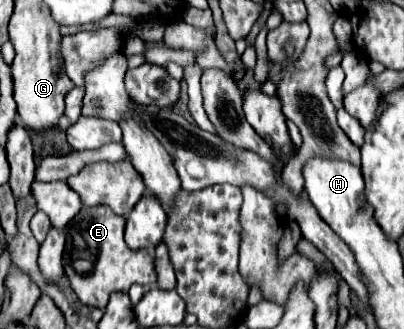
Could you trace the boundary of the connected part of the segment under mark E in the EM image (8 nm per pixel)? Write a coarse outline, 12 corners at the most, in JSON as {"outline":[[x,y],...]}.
{"outline":[[82,208],[64,228],[64,274],[86,306],[154,284],[122,216]]}

